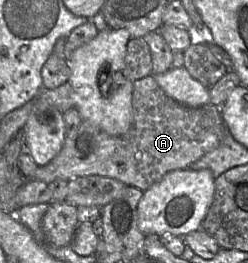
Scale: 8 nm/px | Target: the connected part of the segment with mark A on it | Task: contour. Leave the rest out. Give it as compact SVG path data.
M153 75L133 82L132 108L133 124L123 136L110 136L82 121L75 132L66 134L60 153L47 165L39 166L32 179L49 184L56 179L100 175L145 191L167 173L186 169L216 149L225 133L220 107L183 105L169 97Z

